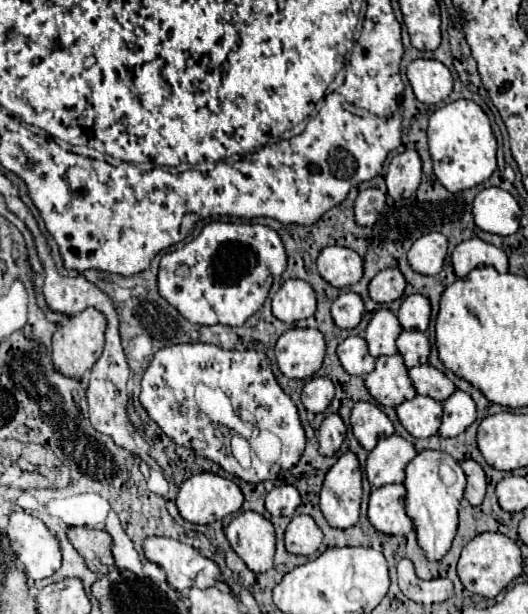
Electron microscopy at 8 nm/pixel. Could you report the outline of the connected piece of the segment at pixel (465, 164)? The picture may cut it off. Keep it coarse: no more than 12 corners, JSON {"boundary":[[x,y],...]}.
{"boundary":[[470,99],[430,115],[428,147],[452,193],[496,169],[488,115]]}

